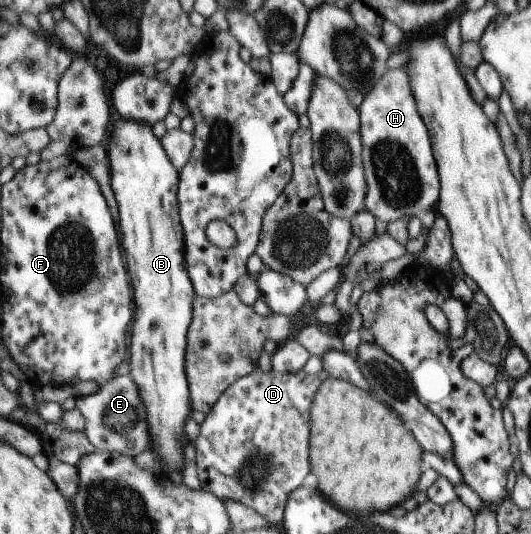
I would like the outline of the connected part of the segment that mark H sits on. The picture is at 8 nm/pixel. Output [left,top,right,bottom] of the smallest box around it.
[358,67,441,224]

